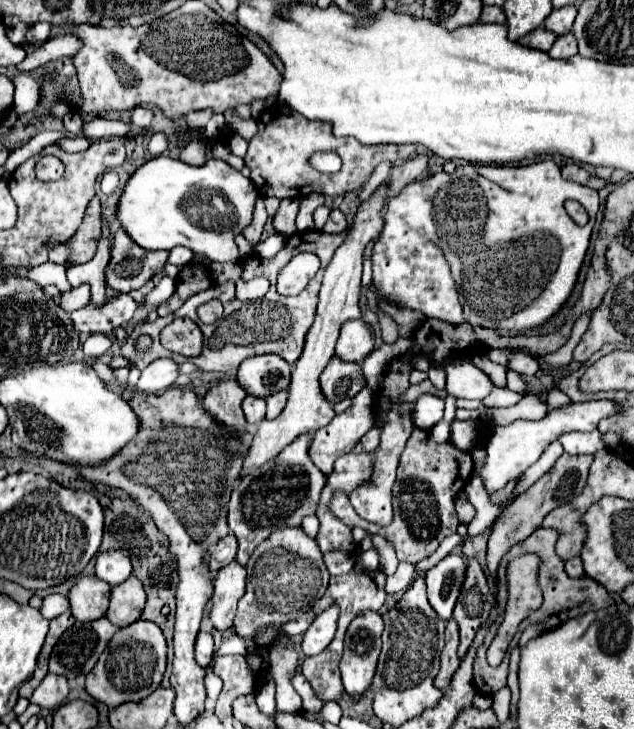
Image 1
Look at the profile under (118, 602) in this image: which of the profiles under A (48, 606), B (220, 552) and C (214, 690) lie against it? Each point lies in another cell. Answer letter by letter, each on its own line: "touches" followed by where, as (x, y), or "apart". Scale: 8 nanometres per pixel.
A: apart
B: apart
C: apart

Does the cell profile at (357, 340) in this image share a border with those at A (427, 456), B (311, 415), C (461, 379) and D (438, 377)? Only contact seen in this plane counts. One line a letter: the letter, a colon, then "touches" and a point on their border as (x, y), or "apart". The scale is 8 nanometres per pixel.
A: apart
B: touches (340, 330)
C: apart
D: apart

